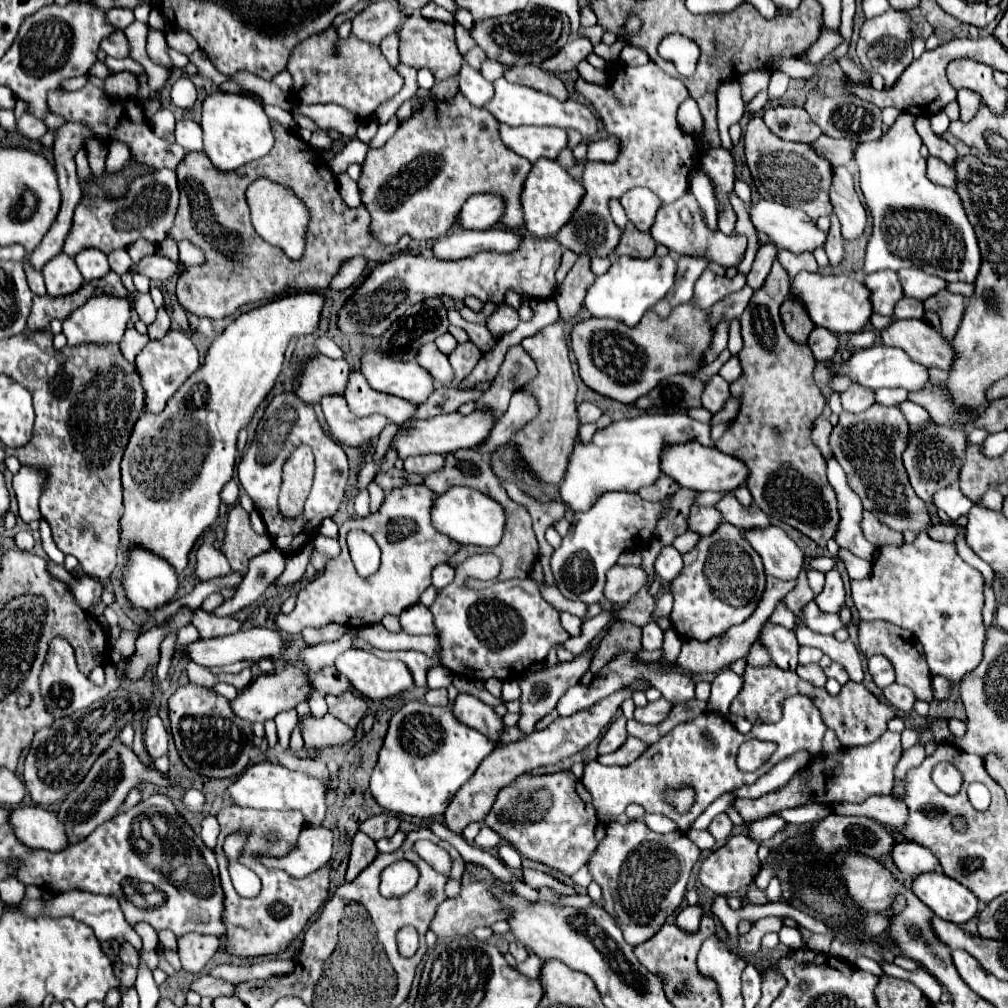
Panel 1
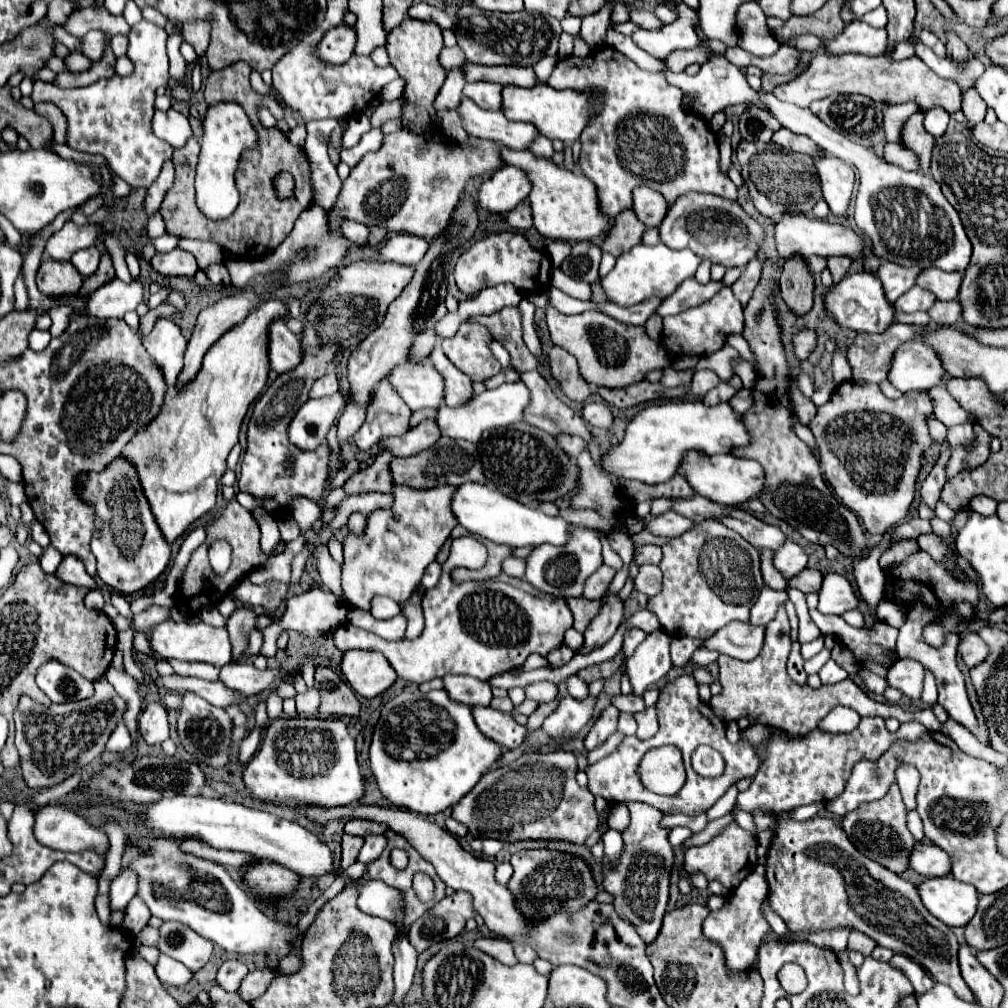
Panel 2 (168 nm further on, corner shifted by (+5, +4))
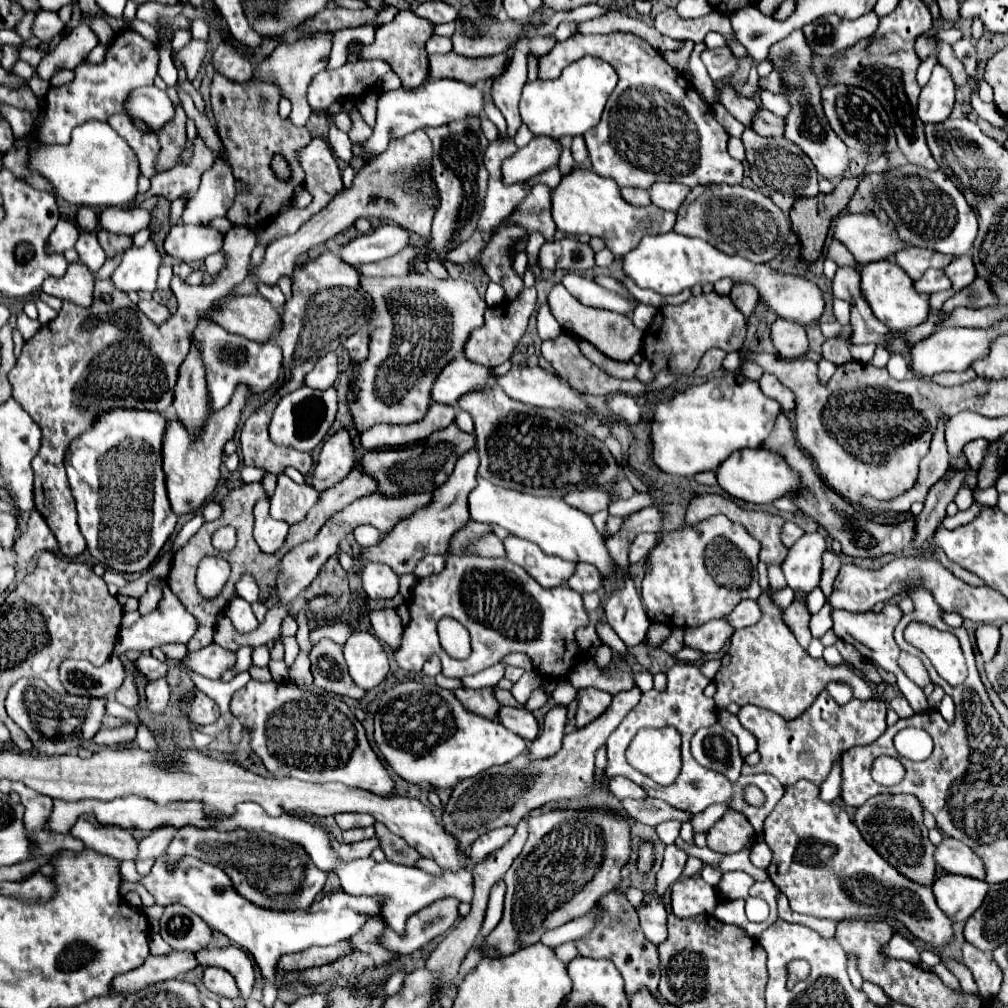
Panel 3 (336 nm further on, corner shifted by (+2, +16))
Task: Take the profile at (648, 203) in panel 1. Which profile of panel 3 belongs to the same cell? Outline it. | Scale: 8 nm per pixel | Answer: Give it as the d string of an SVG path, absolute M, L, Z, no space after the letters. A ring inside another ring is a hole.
M657 182L657 184L653 184L649 194L651 194L651 202L655 206L677 212L677 208L683 204L689 190L691 190L689 186L683 186L677 182Z

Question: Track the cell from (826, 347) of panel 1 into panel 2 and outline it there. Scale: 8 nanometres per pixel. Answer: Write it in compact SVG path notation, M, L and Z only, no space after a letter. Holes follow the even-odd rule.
M800 330L796 336L794 336L794 348L796 348L796 356L800 360L806 360L812 350L816 348L816 332L814 330Z

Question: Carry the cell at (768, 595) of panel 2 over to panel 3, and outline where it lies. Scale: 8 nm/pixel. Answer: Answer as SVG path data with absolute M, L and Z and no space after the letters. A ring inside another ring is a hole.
M743 600L741 604L737 604L733 608L733 612L729 612L729 616L725 616L727 622L737 630L737 628L745 628L755 624L761 618L761 610L757 608L755 600Z

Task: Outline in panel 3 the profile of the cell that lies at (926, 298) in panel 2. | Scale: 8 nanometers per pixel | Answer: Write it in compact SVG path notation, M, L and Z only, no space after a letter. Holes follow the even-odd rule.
M929 270L929 272L925 272L925 276L921 280L915 282L915 288L919 292L933 294L933 292L951 288L951 280L949 280L949 276L943 270Z

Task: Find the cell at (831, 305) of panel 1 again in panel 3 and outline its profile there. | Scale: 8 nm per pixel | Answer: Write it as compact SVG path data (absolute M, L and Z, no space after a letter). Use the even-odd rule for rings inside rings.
M879 260L863 266L861 288L865 292L869 306L873 308L873 314L895 332L907 332L915 328L921 322L925 322L931 314L931 304L929 304L931 296L917 292L913 288L913 280L905 274L905 270L893 264L891 260Z

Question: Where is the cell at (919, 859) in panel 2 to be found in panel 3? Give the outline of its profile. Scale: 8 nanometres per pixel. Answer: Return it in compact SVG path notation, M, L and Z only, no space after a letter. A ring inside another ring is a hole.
M945 838L943 844L937 846L935 860L943 870L947 870L951 874L961 874L961 876L985 880L985 864L981 862L981 858L973 850L969 850L959 840Z

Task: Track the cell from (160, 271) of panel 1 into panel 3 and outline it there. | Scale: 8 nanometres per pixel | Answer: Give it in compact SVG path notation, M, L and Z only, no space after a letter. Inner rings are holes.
M175 224L165 238L165 252L183 260L197 262L223 248L225 234L203 224Z

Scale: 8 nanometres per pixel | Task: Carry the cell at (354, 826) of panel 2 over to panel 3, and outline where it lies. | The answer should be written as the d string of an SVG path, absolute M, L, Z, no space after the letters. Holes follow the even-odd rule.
M335 814L335 822L339 824L341 830L365 828L365 826L375 824L373 816L369 816L369 814Z

